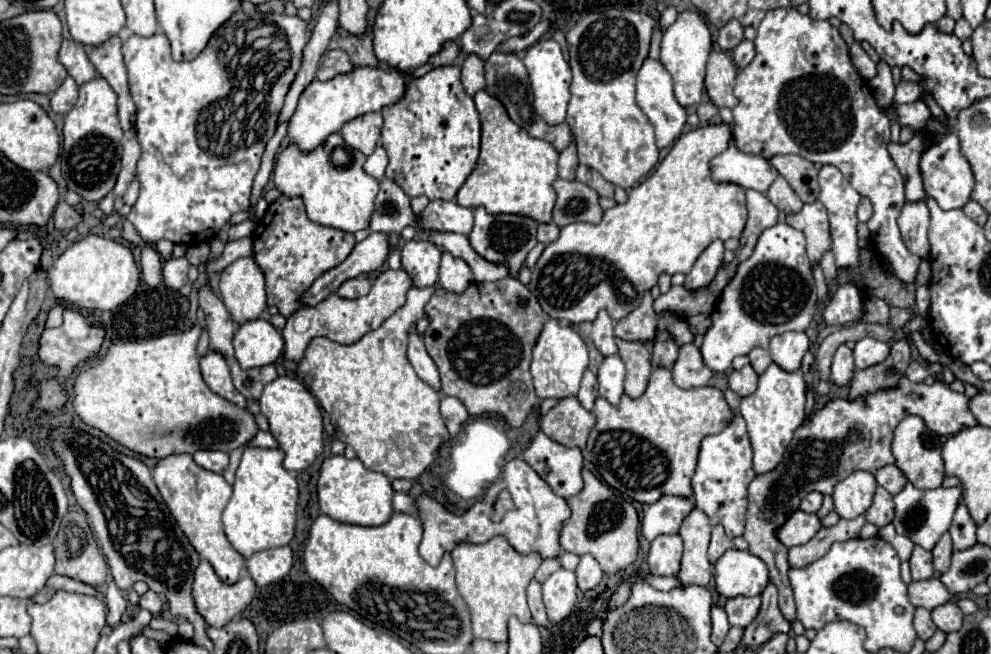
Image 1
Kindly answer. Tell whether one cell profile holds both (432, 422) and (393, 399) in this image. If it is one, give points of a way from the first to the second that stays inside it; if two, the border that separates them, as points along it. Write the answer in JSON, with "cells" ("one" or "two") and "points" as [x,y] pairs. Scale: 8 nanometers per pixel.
{"cells":"one","points":[[403,411]]}

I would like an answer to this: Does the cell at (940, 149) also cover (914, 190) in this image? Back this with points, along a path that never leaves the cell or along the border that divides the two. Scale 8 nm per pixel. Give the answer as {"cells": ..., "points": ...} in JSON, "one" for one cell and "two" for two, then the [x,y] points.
{"cells":"two","points":[[918,132],[930,134],[930,137],[933,138],[929,147],[925,148],[919,162],[927,197]]}

